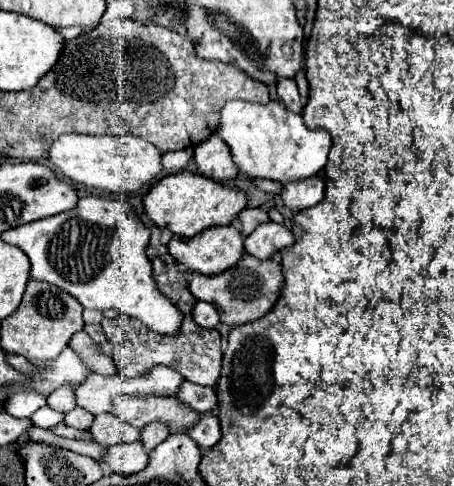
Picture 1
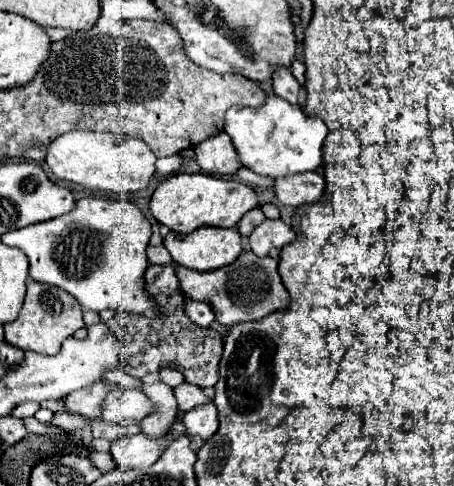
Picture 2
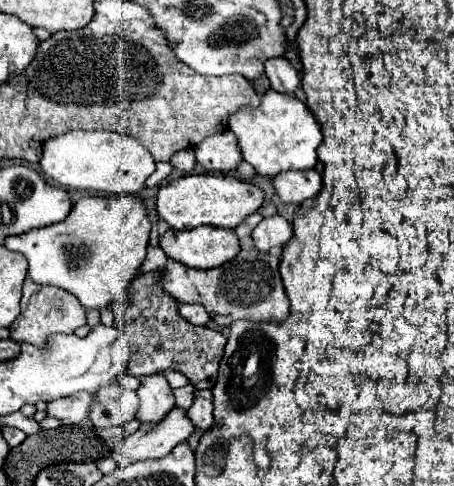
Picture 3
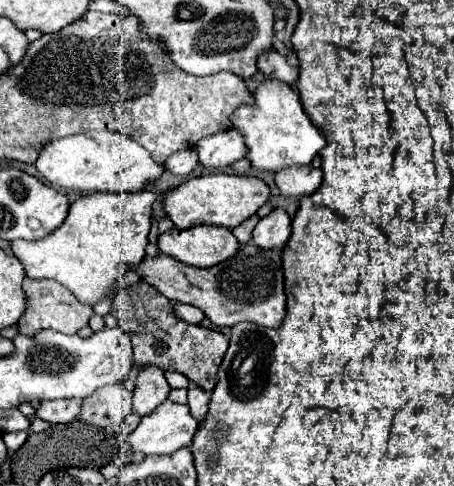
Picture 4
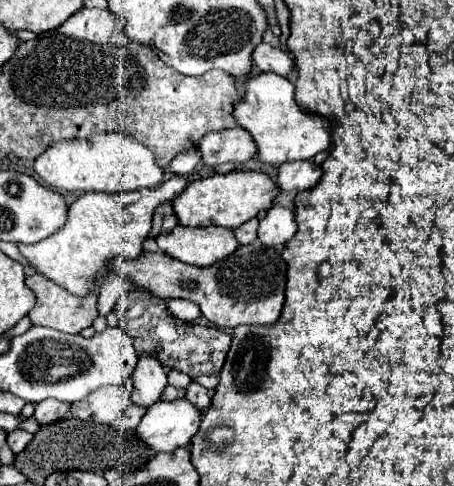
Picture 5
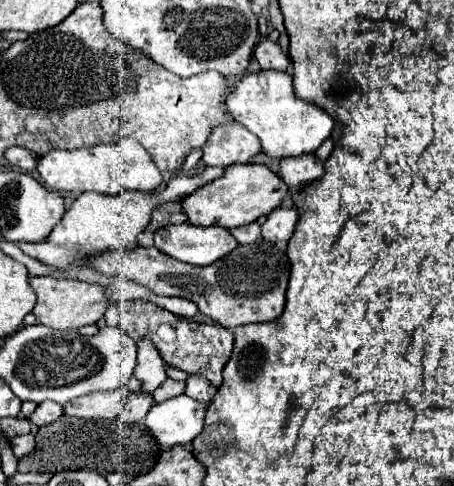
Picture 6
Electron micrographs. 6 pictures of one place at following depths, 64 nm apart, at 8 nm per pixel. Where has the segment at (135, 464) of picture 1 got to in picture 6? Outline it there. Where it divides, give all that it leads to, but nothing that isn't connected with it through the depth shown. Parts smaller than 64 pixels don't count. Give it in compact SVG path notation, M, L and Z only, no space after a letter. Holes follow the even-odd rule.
M182 394L162 404L154 404L144 424L154 434L154 438L166 448L174 444L190 446L192 440L204 428L206 408L206 402Z

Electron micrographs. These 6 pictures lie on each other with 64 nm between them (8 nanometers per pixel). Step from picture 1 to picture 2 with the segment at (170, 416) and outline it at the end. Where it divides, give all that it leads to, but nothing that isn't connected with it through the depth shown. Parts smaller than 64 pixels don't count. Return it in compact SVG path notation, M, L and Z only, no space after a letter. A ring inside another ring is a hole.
M118 386L110 390L110 400L106 398L102 402L100 418L104 422L128 426L128 424L138 424L150 412L150 408L152 406L148 398L140 390Z

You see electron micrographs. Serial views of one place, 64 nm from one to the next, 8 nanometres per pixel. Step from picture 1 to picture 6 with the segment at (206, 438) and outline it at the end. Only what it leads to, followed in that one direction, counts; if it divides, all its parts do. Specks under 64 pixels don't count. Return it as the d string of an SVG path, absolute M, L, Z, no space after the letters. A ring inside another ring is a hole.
M200 374L188 376L188 380L186 380L186 394L192 396L192 398L196 398L196 400L210 402L208 386L210 386L210 382L208 382L204 376L200 376Z

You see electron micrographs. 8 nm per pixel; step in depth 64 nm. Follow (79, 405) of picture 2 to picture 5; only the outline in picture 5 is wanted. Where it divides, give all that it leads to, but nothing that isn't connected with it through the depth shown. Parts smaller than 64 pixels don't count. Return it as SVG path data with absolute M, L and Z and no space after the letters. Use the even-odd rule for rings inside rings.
M42 400L40 404L36 404L34 418L38 420L38 424L52 424L66 416L68 416L68 404L60 404L58 400Z

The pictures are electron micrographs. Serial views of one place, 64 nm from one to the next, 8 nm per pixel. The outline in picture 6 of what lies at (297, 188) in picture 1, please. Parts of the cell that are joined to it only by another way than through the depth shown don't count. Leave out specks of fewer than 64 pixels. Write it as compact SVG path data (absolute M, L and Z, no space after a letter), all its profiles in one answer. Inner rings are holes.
M304 154L304 156L290 156L280 162L280 176L288 186L308 184L324 174L324 162L316 154Z

